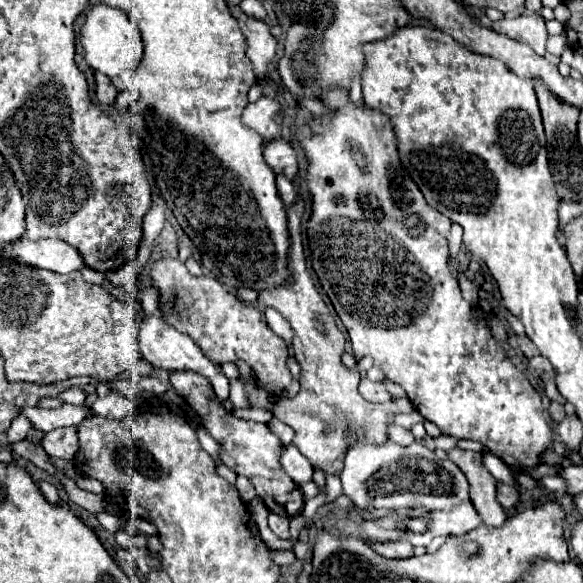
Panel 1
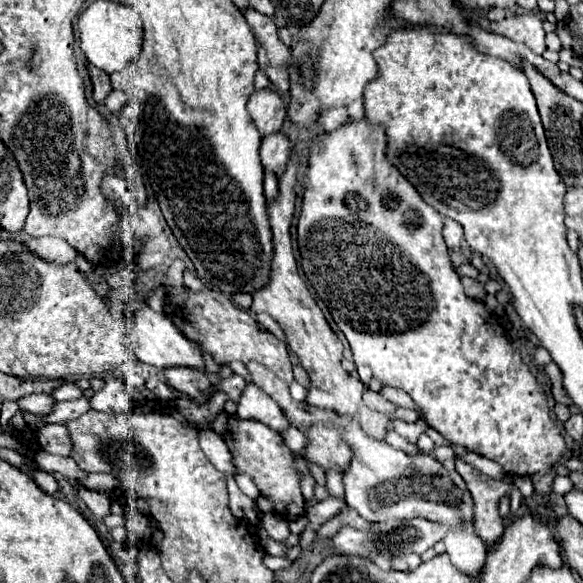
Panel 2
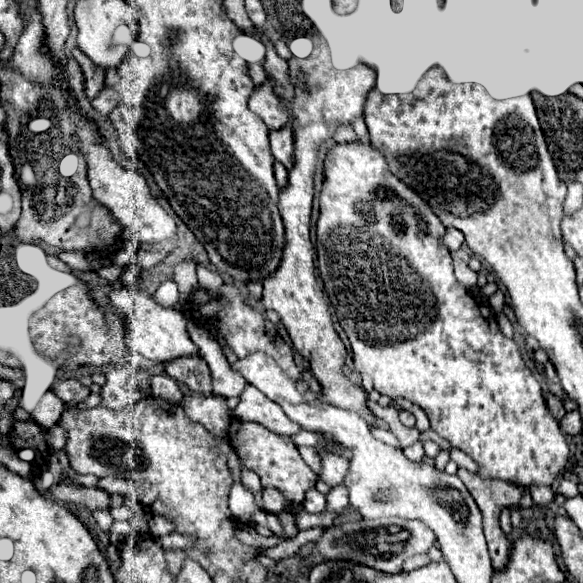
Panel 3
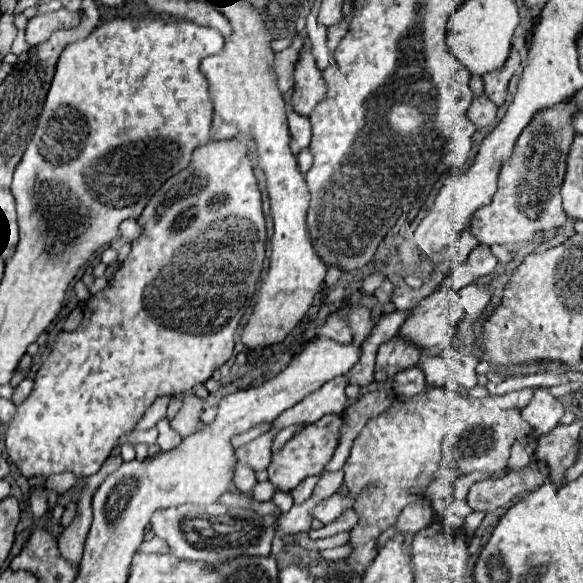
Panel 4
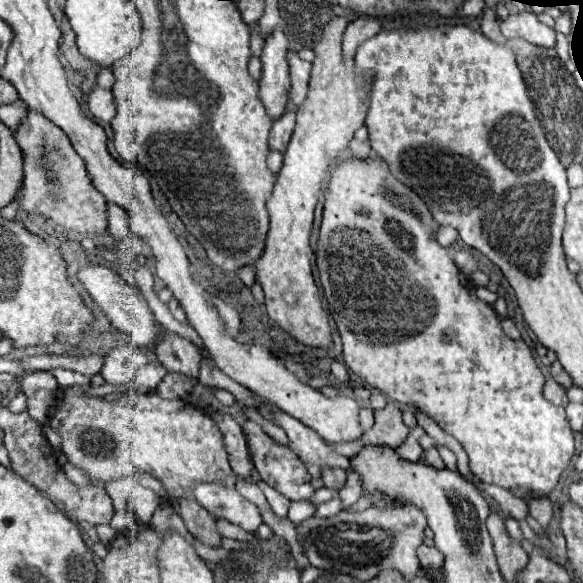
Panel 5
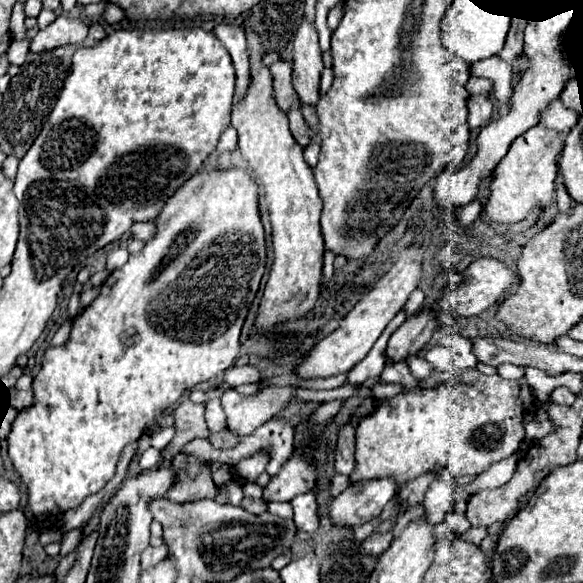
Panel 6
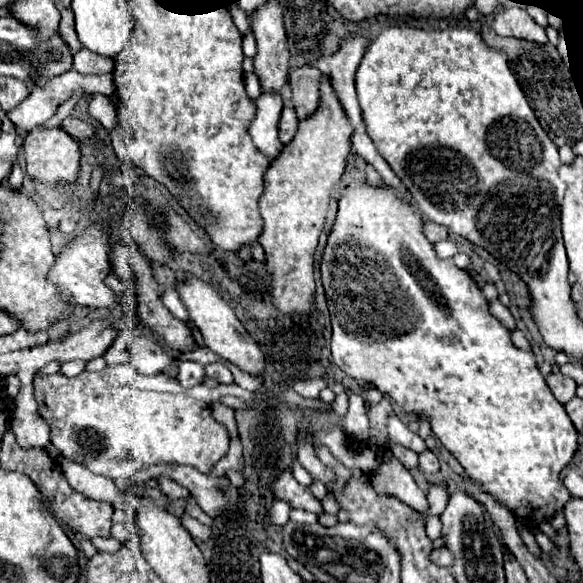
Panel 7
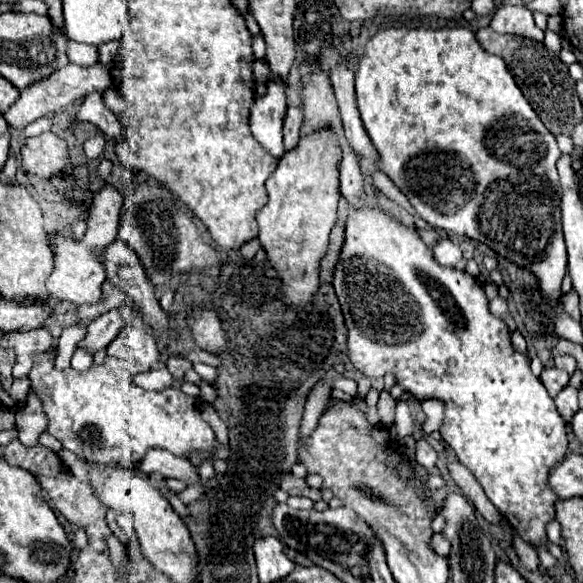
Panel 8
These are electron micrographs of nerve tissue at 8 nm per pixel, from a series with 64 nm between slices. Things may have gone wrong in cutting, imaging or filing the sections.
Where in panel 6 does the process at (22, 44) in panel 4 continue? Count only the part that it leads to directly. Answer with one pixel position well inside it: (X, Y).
(18, 51)

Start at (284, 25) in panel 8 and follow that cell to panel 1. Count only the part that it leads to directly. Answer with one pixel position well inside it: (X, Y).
(265, 117)

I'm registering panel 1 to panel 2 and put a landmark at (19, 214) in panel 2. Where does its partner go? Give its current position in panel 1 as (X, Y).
(16, 217)

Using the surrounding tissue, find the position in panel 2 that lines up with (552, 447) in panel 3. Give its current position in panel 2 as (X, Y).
(556, 444)

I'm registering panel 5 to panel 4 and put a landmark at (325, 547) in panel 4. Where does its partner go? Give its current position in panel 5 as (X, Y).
(254, 554)

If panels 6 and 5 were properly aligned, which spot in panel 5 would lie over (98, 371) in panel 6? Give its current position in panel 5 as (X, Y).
(478, 367)

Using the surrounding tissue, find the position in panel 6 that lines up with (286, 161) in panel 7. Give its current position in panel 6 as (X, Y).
(297, 161)

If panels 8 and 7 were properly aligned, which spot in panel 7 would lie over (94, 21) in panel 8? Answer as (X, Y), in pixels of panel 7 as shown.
(102, 26)

